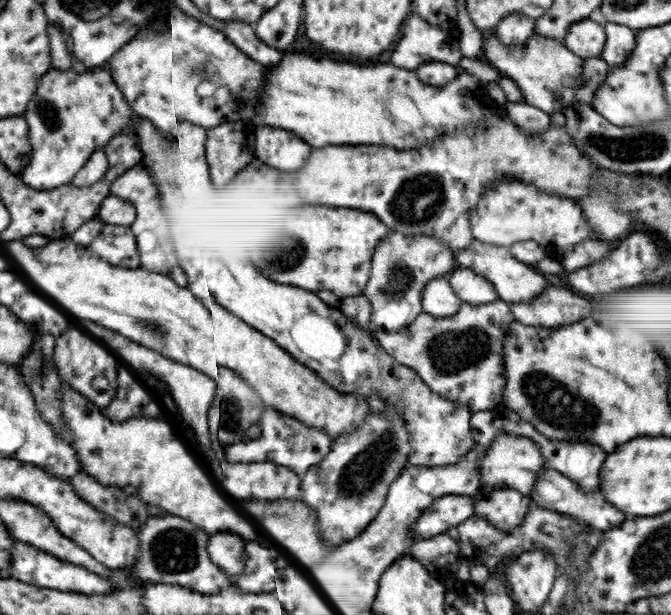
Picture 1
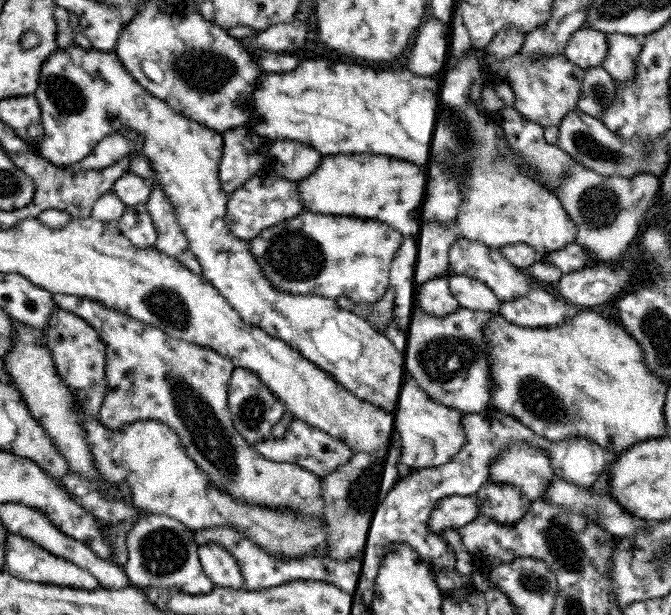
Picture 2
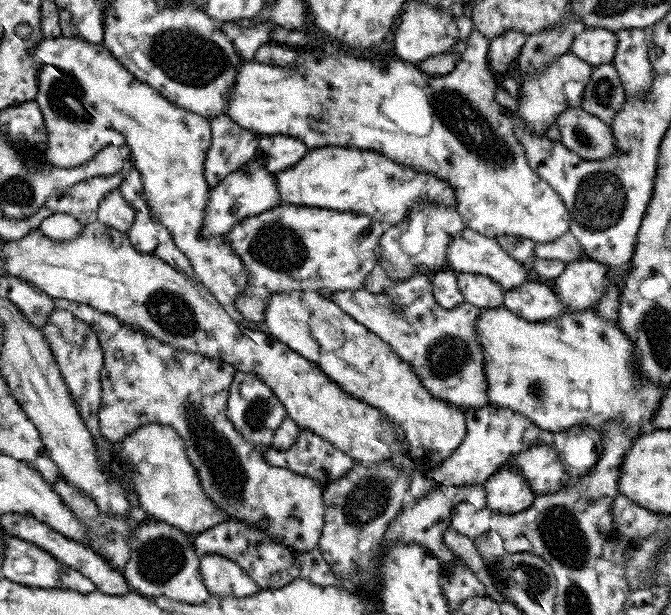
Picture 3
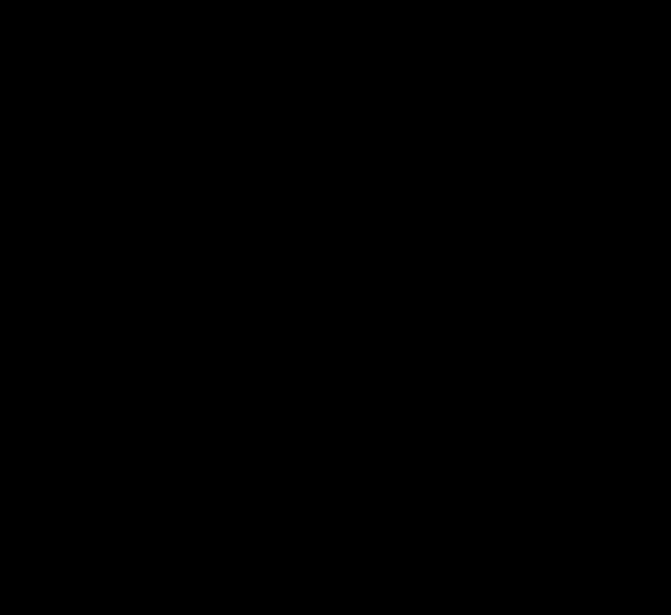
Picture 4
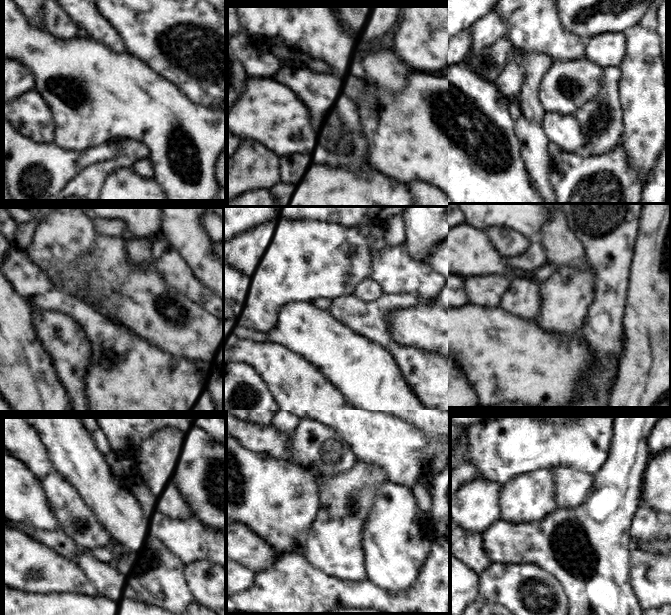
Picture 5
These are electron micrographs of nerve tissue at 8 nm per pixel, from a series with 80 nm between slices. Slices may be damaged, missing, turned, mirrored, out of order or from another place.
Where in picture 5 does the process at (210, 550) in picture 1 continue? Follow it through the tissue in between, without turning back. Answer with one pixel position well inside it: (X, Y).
(210, 585)

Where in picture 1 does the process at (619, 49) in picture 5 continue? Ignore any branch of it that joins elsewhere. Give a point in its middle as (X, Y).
(586, 39)

